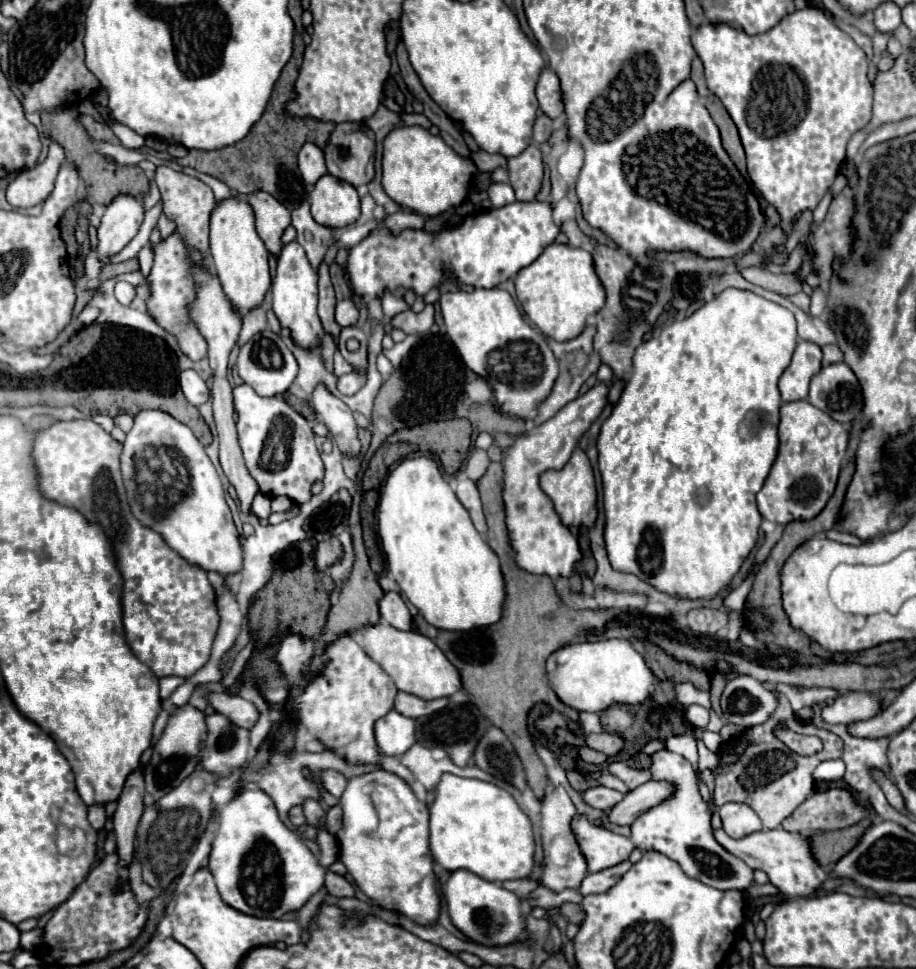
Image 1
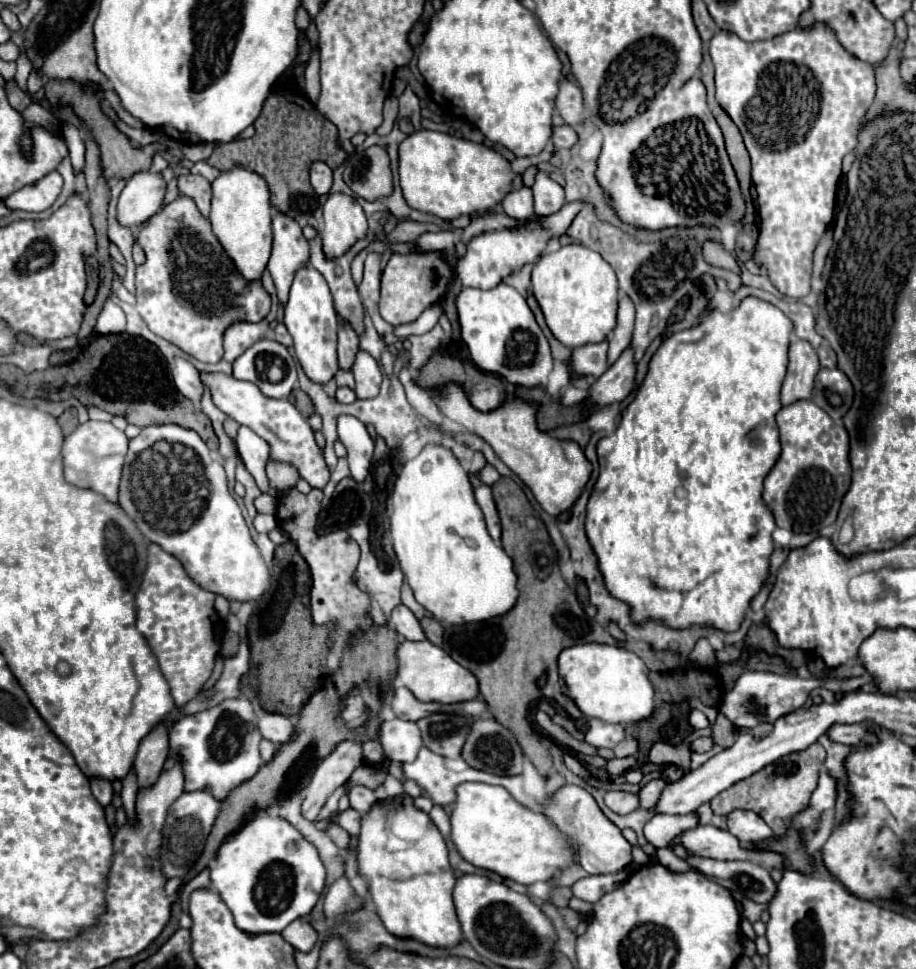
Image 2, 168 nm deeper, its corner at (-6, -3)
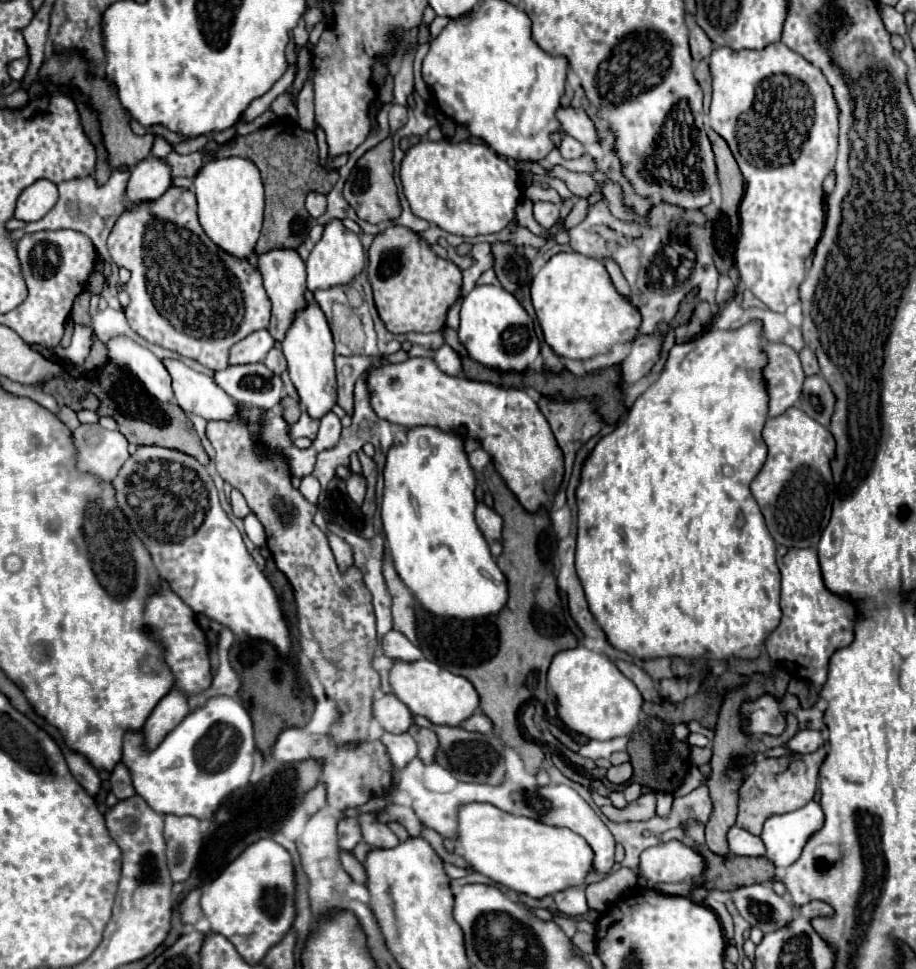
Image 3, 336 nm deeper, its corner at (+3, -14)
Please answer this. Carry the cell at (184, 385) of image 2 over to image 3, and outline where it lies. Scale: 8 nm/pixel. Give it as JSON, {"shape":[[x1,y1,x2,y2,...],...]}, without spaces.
{"shape":[[117,336,107,342,109,360,117,366,127,368,133,376,137,376,145,390,153,394,159,402,171,402,173,400,173,388,169,370,165,370,165,364,147,348,135,344,127,336]]}

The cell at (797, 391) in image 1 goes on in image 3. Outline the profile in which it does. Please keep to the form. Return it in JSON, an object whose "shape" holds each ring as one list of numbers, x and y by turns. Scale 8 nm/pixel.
{"shape":[[767,342,765,350,769,356,769,364,765,368,771,398,769,416,779,416,799,400,805,374,799,354,795,350,789,350,789,346]]}

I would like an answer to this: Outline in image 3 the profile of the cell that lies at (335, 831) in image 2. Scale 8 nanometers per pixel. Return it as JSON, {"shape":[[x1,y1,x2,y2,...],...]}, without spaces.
{"shape":[[339,852,339,860,341,860,341,864,343,864,343,868,345,868,345,872,355,880,355,882,365,882,365,868,363,868,363,864,359,864,355,858,353,858,353,854,351,852]]}

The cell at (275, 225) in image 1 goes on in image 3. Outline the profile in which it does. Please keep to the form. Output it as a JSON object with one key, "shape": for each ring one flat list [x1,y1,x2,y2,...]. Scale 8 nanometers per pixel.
{"shape":[[273,248,269,252,263,252,257,256,257,268,263,276,263,286,267,290,267,296,271,300,271,324,269,324,269,334,275,338,275,340,283,340,289,324,293,322,295,318,295,312,301,310,305,306,305,300,303,300,303,292,307,290,307,284,305,284,305,262,301,260,301,256,297,254,297,250,293,248]]}

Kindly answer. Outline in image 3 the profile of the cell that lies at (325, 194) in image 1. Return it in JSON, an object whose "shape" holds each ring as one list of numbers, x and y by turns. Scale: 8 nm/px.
{"shape":[[333,218,325,224,321,240,313,246,307,258,307,286,309,290,317,288,331,288,337,284,347,284,353,276,357,276,365,266,365,250,359,236,343,226,339,218]]}

